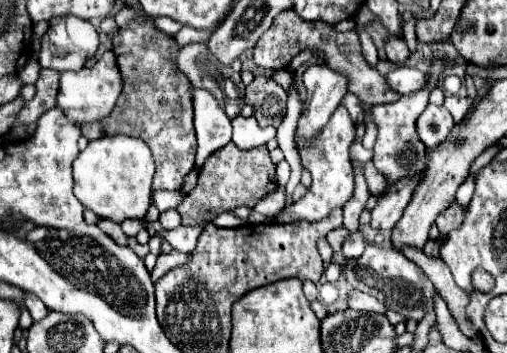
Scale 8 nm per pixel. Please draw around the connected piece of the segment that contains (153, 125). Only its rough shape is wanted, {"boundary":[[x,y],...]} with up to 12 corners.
{"boundary":[[151,21],[117,29],[123,91],[83,123],[143,139],[155,189],[195,163],[193,95],[179,45]]}

